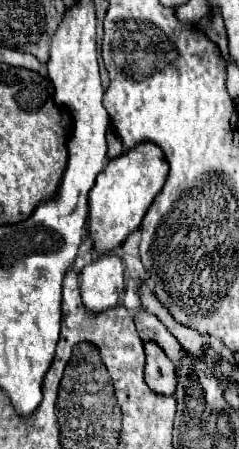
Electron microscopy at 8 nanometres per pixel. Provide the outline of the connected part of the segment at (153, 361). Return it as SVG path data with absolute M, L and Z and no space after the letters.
M154 340L144 342L144 352L146 352L146 368L144 368L146 384L158 394L174 394L176 370L172 360L164 354L160 346L156 346Z

